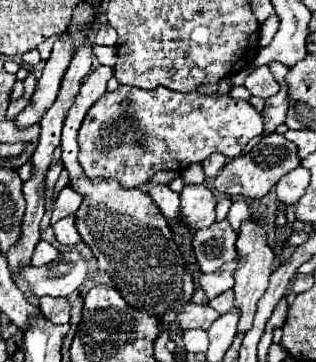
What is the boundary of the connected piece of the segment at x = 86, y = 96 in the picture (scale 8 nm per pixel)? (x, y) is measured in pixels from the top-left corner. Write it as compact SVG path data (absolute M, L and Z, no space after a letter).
M96 67L84 79L74 105L68 111L62 129L62 161L70 173L70 187L84 195L80 209L76 211L76 229L82 241L92 249L98 259L98 267L104 269L114 281L120 295L138 311L148 311L162 319L164 311L172 307L182 291L184 257L180 247L174 243L170 227L162 213L156 209L150 195L140 189L126 189L118 181L88 179L76 159L76 135L88 109L106 93L106 83L112 77L110 67Z

